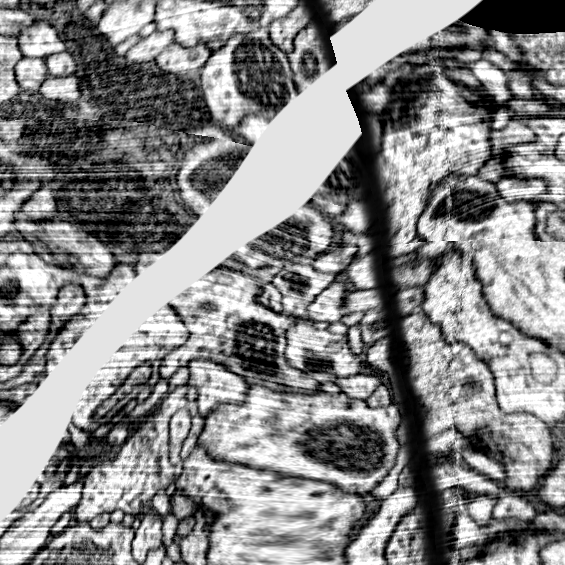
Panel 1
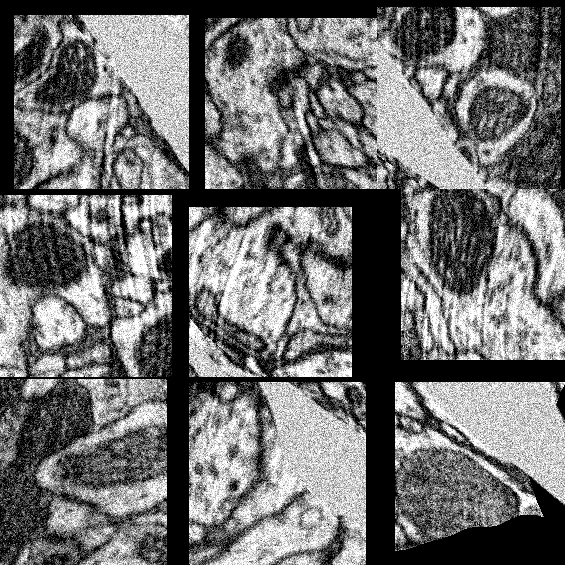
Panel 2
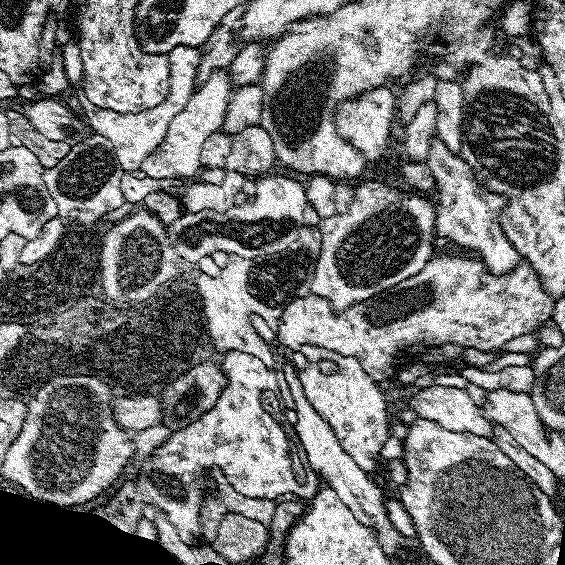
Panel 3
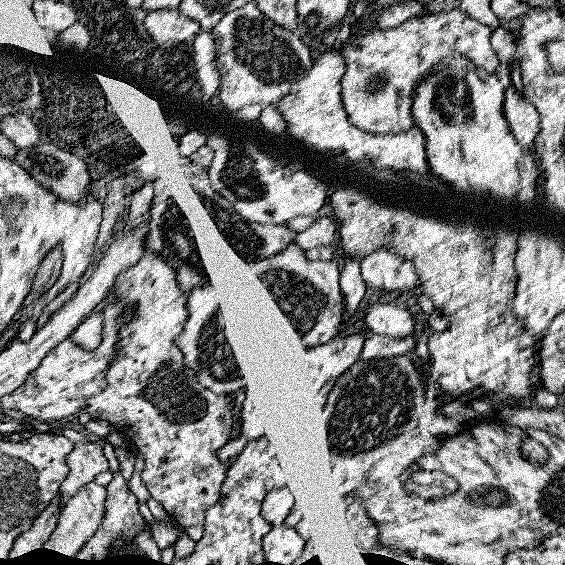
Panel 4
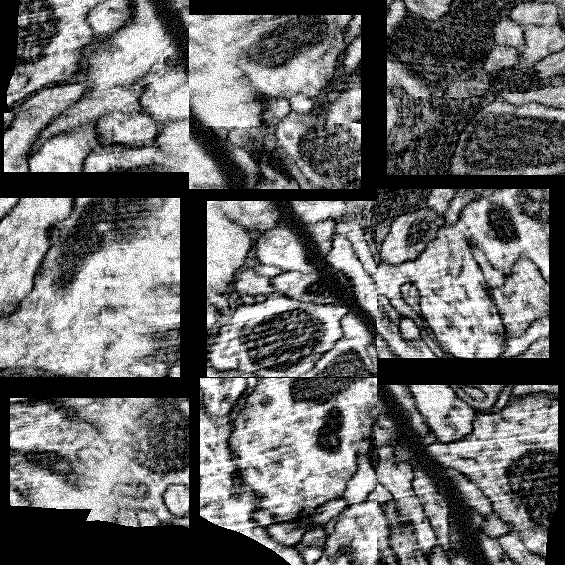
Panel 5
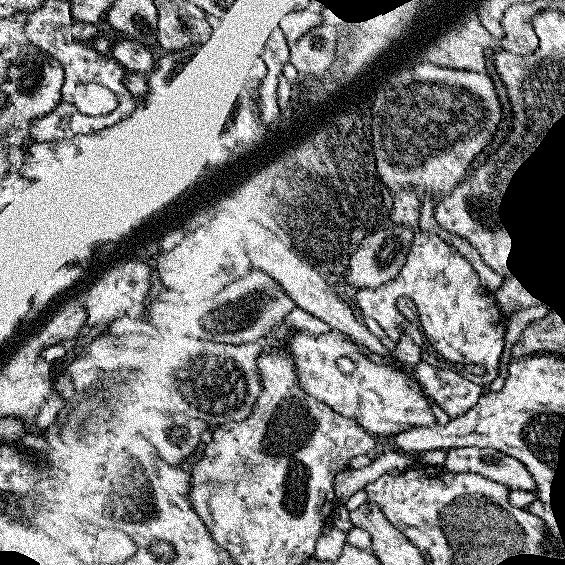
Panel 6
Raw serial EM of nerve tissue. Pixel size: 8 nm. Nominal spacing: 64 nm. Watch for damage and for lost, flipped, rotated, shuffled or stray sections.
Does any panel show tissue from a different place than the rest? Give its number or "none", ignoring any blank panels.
none

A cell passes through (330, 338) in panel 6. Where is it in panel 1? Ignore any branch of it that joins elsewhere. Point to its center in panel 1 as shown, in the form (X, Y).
(141, 467)

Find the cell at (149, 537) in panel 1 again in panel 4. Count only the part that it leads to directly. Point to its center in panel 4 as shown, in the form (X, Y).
(89, 460)

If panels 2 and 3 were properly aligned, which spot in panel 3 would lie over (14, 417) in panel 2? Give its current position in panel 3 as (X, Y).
(37, 335)

